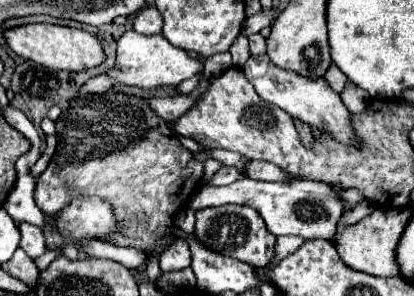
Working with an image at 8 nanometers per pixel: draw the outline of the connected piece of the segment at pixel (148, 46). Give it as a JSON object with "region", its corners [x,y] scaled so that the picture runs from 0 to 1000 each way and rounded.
{"region":[[[321,98],[302,105],[297,125],[287,132],[283,152],[283,199],[273,233],[263,233],[254,253],[234,253],[225,267],[215,267],[191,321],[210,321],[210,314],[254,314],[263,294],[273,294],[278,280],[302,280],[302,287],[326,287],[341,301],[389,301],[403,287],[432,287],[447,267],[461,267],[471,253],[490,247],[490,213],[481,199],[461,199],[442,166],[418,159],[394,118],[341,118]]]}

